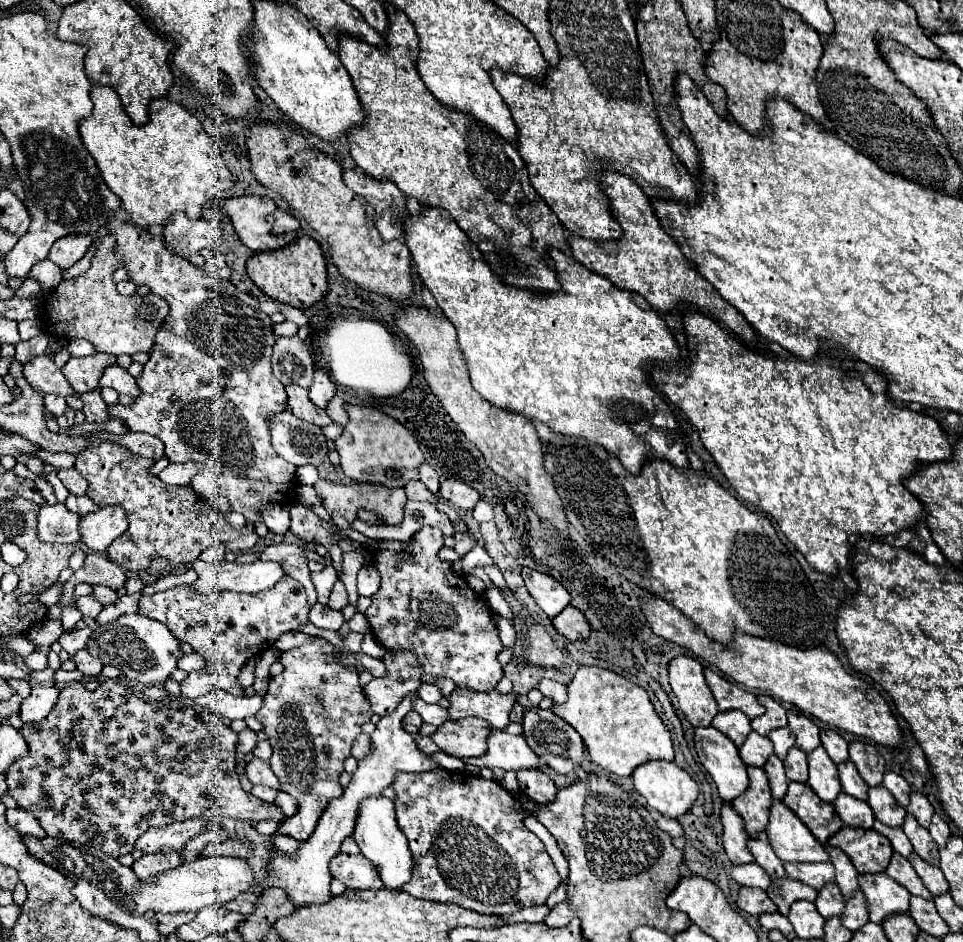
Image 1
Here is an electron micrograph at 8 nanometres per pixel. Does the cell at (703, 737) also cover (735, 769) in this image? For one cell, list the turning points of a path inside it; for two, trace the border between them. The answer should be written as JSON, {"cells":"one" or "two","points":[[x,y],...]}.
{"cells":"one","points":[[724,765]]}

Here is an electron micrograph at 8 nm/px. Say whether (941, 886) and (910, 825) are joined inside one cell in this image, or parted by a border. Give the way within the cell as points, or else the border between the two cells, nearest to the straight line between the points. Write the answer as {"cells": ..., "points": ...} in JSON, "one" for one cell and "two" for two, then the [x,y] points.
{"cells":"two","points":[[913,851],[916,852],[916,854],[919,854],[926,862],[929,862],[934,866],[939,866]]}

